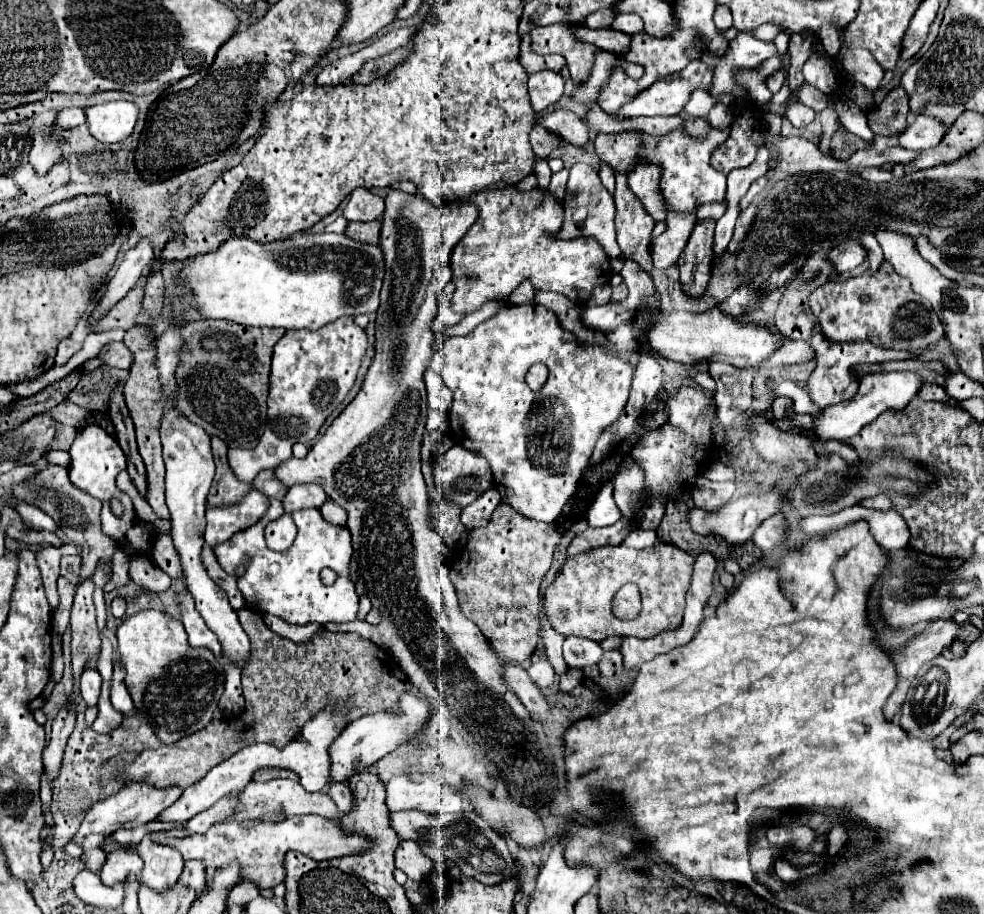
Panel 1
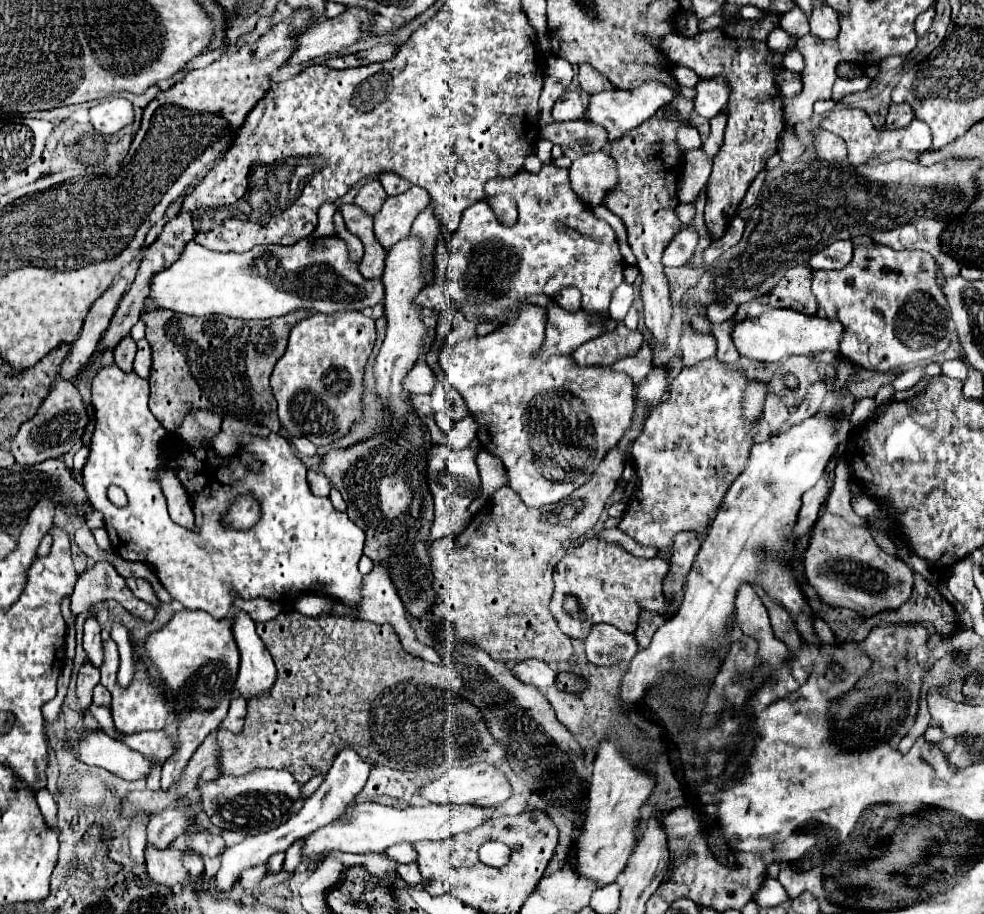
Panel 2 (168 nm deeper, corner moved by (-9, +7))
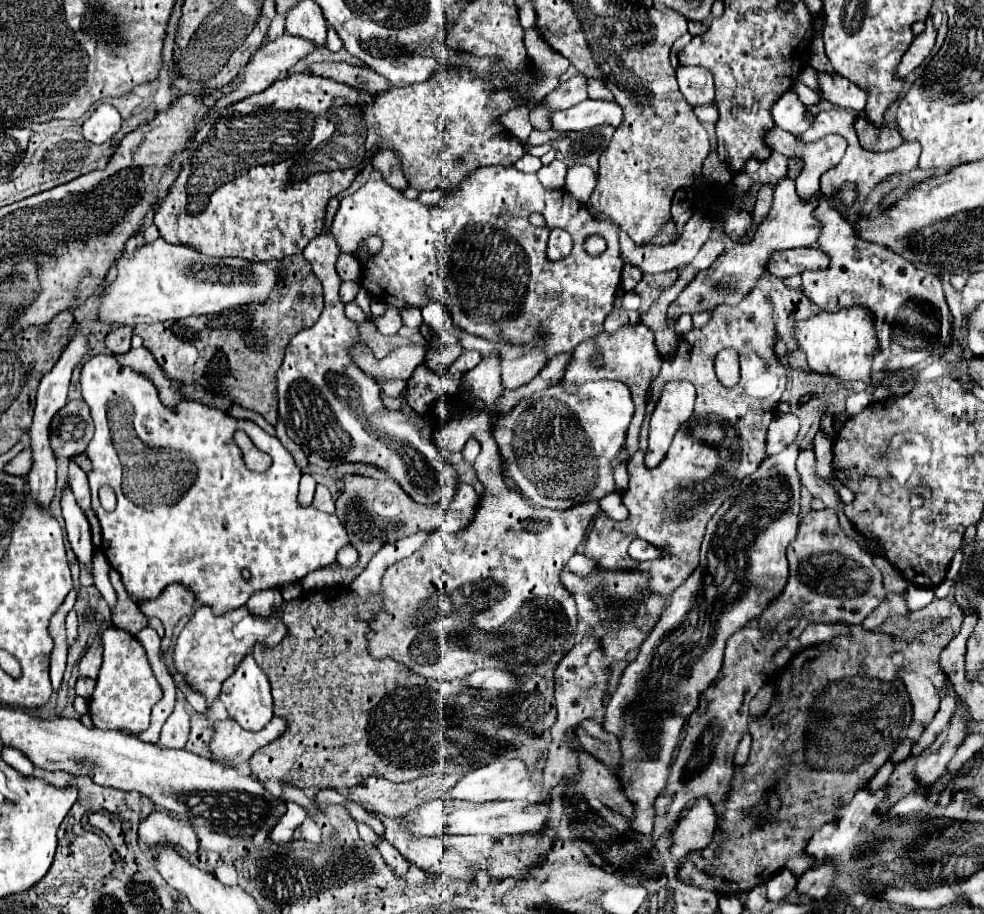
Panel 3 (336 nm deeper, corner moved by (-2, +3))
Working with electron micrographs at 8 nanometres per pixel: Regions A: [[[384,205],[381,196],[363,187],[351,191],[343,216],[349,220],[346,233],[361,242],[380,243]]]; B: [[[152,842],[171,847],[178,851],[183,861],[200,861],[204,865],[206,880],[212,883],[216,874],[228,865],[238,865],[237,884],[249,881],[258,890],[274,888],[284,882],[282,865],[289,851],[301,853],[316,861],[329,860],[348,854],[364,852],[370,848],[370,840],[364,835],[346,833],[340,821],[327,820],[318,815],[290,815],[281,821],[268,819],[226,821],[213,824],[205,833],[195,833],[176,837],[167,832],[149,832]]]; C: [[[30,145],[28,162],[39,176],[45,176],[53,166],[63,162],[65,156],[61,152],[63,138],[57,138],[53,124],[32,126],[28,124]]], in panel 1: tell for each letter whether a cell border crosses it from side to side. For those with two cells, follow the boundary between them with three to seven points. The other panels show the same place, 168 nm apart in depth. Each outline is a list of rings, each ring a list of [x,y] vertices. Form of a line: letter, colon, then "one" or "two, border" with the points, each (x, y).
A: two, border (349, 221), (370, 219), (378, 219), (380, 221)
B: one
C: one

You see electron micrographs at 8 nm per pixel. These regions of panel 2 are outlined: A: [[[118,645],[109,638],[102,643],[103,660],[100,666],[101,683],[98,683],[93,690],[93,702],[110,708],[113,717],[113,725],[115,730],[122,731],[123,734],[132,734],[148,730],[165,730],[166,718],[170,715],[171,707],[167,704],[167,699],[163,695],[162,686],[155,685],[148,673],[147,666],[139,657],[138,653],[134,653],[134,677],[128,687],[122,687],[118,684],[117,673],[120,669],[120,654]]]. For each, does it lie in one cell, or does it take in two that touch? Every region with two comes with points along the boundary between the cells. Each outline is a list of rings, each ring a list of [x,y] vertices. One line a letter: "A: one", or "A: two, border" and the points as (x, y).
A: two, border (100, 684), (109, 693), (110, 707)

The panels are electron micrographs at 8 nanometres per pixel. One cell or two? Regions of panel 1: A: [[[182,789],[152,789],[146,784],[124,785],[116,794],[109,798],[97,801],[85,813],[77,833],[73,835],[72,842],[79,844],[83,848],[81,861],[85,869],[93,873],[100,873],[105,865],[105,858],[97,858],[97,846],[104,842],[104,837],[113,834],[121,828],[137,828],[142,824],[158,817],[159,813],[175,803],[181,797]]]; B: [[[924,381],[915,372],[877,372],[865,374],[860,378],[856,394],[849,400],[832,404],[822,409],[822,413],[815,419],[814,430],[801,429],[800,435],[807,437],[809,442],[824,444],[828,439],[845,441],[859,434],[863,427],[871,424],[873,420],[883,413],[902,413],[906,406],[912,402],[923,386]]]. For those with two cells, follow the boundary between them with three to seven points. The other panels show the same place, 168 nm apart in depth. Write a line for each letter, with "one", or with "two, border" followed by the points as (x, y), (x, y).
A: one
B: one

